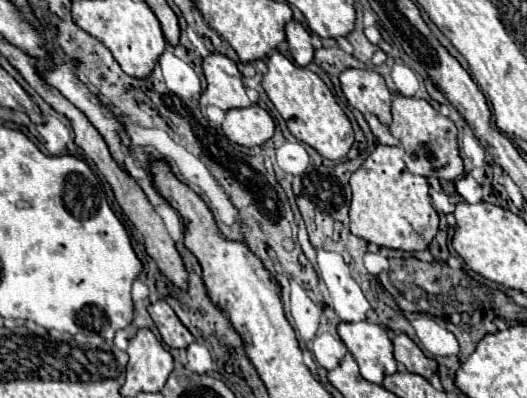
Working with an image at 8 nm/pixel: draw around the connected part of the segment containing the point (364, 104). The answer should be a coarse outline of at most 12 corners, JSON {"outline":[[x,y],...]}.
{"outline":[[345,69],[351,107],[391,123],[391,91],[377,71]]}

